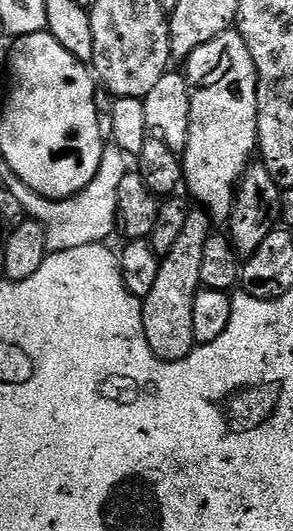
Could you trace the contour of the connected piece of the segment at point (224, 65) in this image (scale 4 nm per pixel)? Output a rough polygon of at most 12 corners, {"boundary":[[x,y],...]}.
{"boundary":[[236,30],[188,56],[183,187],[234,215],[257,155],[258,82]]}

